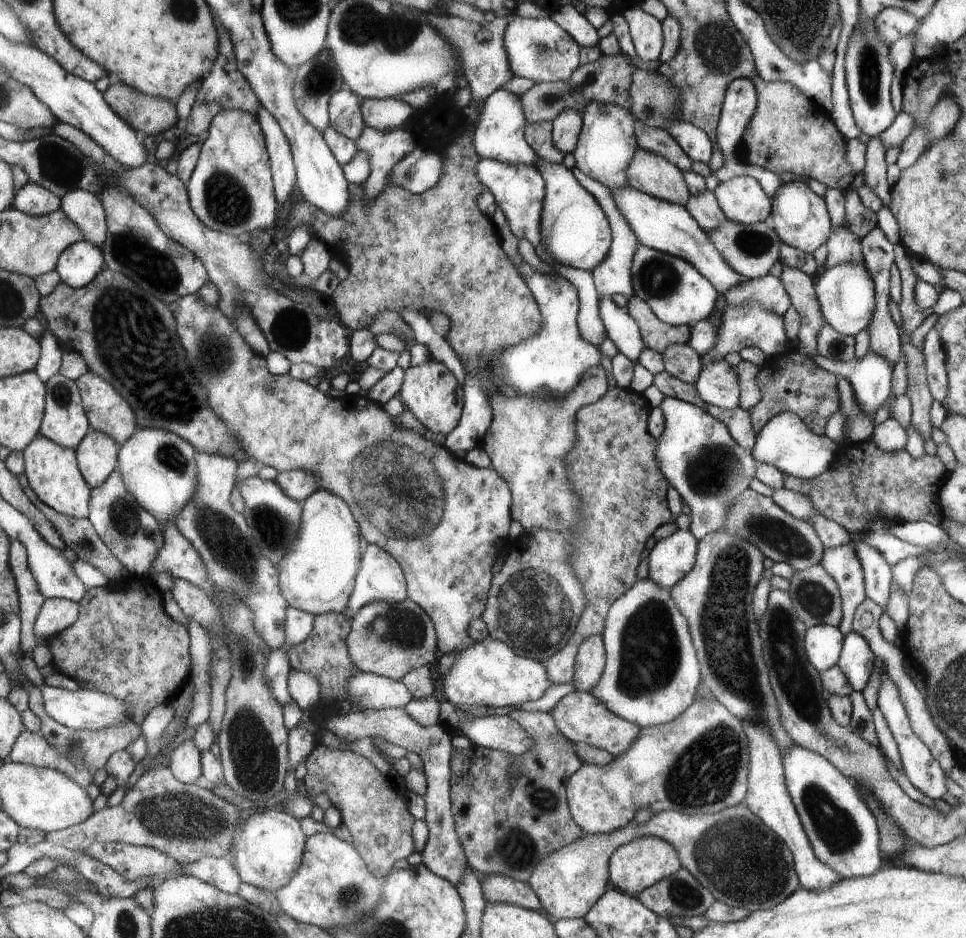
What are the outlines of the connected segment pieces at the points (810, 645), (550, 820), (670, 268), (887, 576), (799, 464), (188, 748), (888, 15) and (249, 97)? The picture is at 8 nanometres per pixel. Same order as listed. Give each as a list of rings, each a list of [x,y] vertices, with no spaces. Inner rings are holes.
[[[817,624],[807,627],[807,656],[820,674],[837,664],[843,647],[842,640],[843,635],[837,626]]]
[[[512,707],[509,715],[527,729],[528,734],[536,740],[536,746],[518,756],[475,745],[463,750],[455,749],[451,760],[452,814],[467,862],[481,878],[488,874],[502,874],[527,883],[547,854],[579,841],[586,834],[571,814],[570,803],[567,800],[567,782],[582,768],[583,762],[577,752],[572,750],[573,742],[562,734],[559,726],[556,726],[555,718],[550,711]],[[512,770],[518,772],[515,785],[512,784]]]
[[[641,244],[632,257],[632,286],[634,295],[645,299],[659,319],[674,326],[706,320],[718,300],[716,287],[693,263]]]
[[[853,535],[853,540],[859,544],[857,553],[860,564],[864,568],[866,597],[872,599],[886,612],[892,582],[892,568],[876,548],[862,542],[862,537]]]
[[[784,411],[773,416],[757,434],[752,454],[759,463],[772,464],[787,475],[811,479],[824,474],[836,458],[838,446],[825,434],[814,434],[794,412]]]
[[[193,738],[180,741],[170,751],[169,769],[180,782],[197,784],[202,782],[201,752]]]
[[[896,6],[882,9],[875,18],[876,32],[886,46],[892,46],[896,40],[906,36],[916,28],[918,18]]]
[[[217,21],[216,26],[220,42],[216,64],[212,66],[211,73],[199,84],[200,94],[196,102],[216,100],[224,110],[240,109],[258,117],[261,102],[254,94],[250,82],[238,70],[230,36]]]

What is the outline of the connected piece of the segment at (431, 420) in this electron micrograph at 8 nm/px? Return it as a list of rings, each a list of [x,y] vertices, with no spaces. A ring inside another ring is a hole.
[[[430,358],[405,370],[403,388],[398,394],[403,406],[410,410],[428,430],[444,436],[451,433],[462,420],[465,397],[463,383],[459,378],[452,374],[446,364]]]

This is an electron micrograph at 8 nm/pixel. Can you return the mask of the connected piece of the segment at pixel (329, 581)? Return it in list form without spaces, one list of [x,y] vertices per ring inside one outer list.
[[[319,488],[303,502],[300,530],[288,554],[282,558],[279,584],[290,607],[314,615],[322,613],[346,614],[354,578],[362,564],[358,520],[344,499],[330,490]]]

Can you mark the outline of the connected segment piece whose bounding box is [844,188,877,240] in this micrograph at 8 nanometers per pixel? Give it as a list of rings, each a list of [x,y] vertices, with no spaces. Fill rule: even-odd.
[[[848,188],[844,196],[846,200],[845,225],[862,240],[877,225],[877,216],[862,204],[857,190]]]

